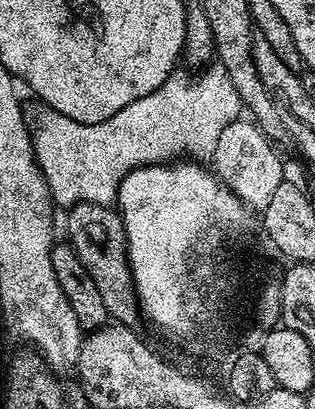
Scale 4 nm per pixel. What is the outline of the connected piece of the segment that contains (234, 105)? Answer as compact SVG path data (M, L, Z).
M219 62L209 63L203 70L197 71L200 73L193 80L180 71L173 71L172 75L166 78L166 82L162 82L162 86L154 90L154 94L146 94L146 98L138 98L138 102L122 106L122 110L106 118L106 122L74 122L74 118L66 118L66 114L58 114L58 110L47 106L37 107L38 110L33 116L31 113L30 131L36 164L40 167L40 173L44 176L53 205L57 209L67 210L75 204L115 205L120 194L120 184L133 166L163 164L184 157L196 162L211 161L214 146L222 130L226 130L230 122L241 119L242 105L238 98L238 90L234 90L230 74L226 74Z

